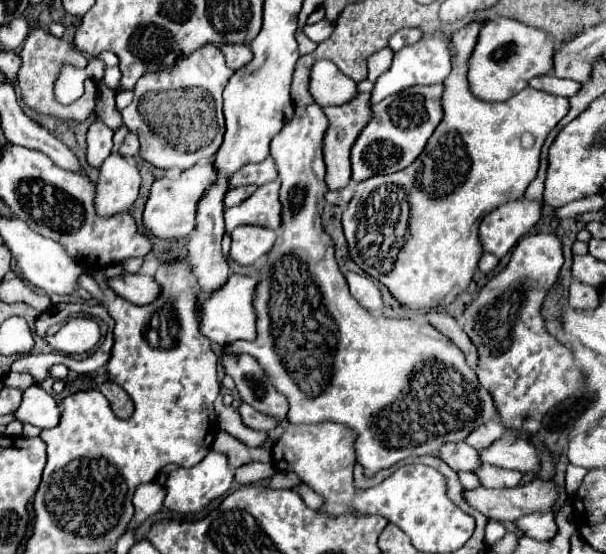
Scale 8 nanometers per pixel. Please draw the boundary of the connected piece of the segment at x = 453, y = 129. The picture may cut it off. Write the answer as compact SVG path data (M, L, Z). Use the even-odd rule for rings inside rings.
M473 22L457 31L453 38L451 74L443 86L443 120L435 128L421 156L405 170L389 176L373 176L359 182L355 196L343 210L343 230L349 242L349 254L369 276L385 284L391 294L405 308L437 308L447 306L463 292L483 254L479 238L479 224L487 212L495 210L507 200L517 200L525 194L529 182L537 176L539 152L547 134L569 112L569 100L563 96L547 94L527 86L505 102L483 102L475 98L465 84L465 66L471 48L475 46L481 25Z

